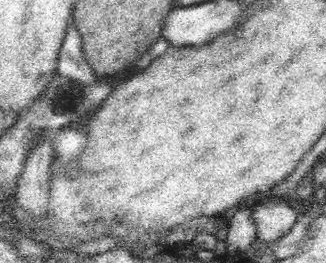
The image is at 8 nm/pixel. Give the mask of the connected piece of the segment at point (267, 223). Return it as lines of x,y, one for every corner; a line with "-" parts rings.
261,197
253,206
252,218
261,242
273,243
292,228
300,214
290,207
286,198

